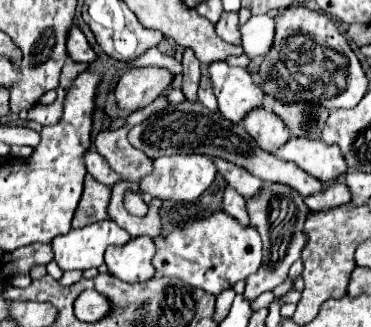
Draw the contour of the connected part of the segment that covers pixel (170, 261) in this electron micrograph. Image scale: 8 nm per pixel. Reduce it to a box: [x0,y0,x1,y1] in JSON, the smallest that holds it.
[154,212,262,296]

